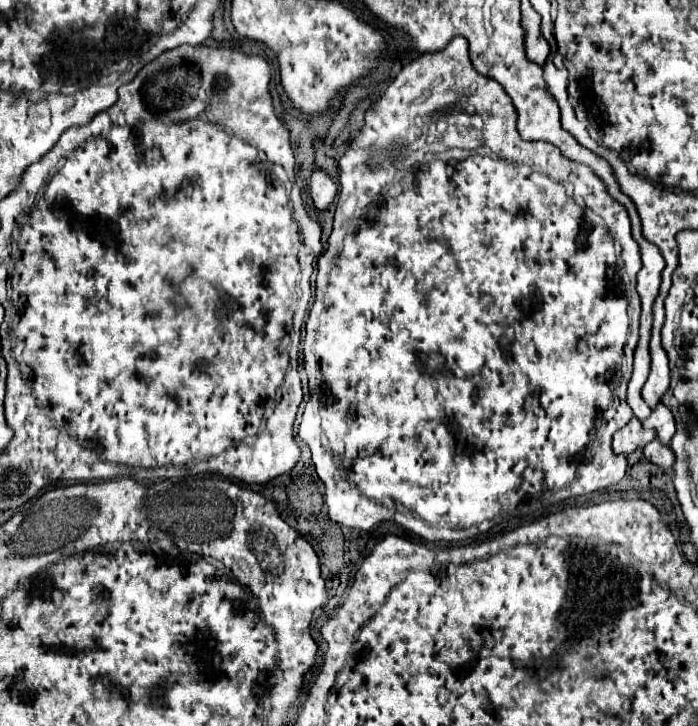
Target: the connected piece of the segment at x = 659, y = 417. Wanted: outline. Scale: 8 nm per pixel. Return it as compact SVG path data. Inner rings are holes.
M658 403L658 405L652 409L650 417L648 417L646 421L642 421L642 425L644 425L646 429L654 427L656 433L658 433L658 439L660 439L662 443L670 443L670 439L672 439L672 435L674 435L674 431L676 431L674 415L672 415L672 411L670 411L664 403Z

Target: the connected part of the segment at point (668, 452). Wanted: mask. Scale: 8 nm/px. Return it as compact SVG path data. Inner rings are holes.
M658 439L650 441L646 447L644 447L644 457L654 463L654 465L660 465L664 469L670 469L672 463L674 463L674 453L668 445L662 445Z

